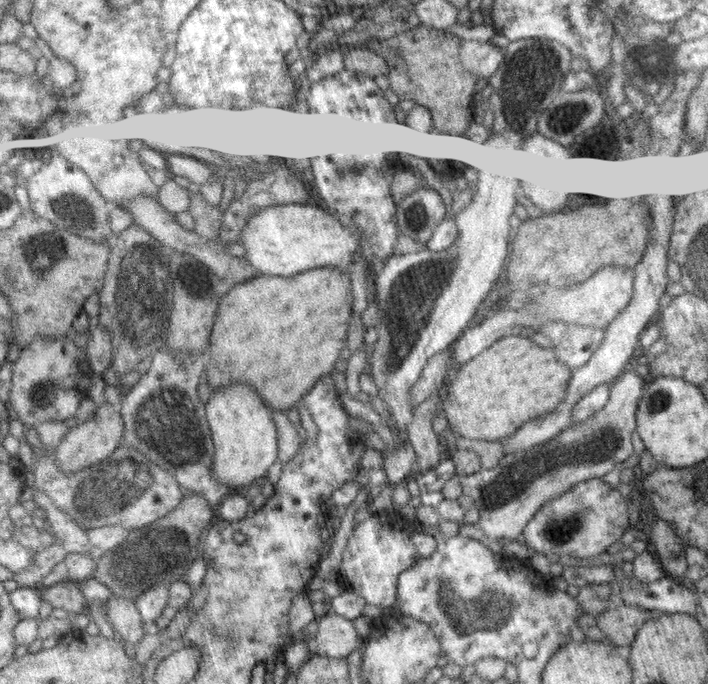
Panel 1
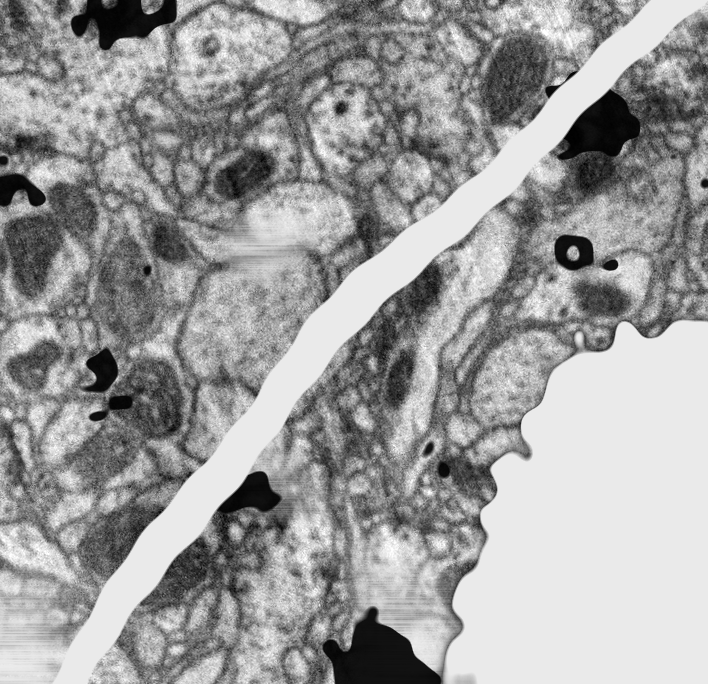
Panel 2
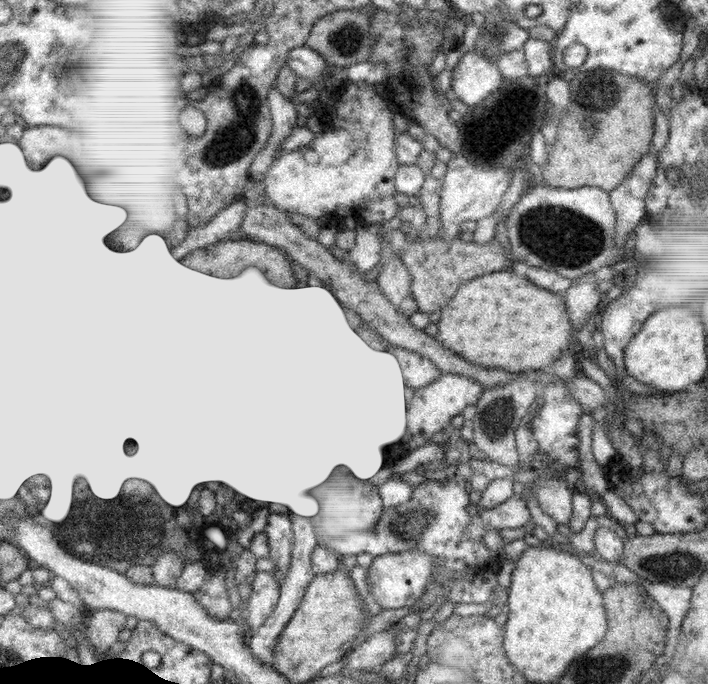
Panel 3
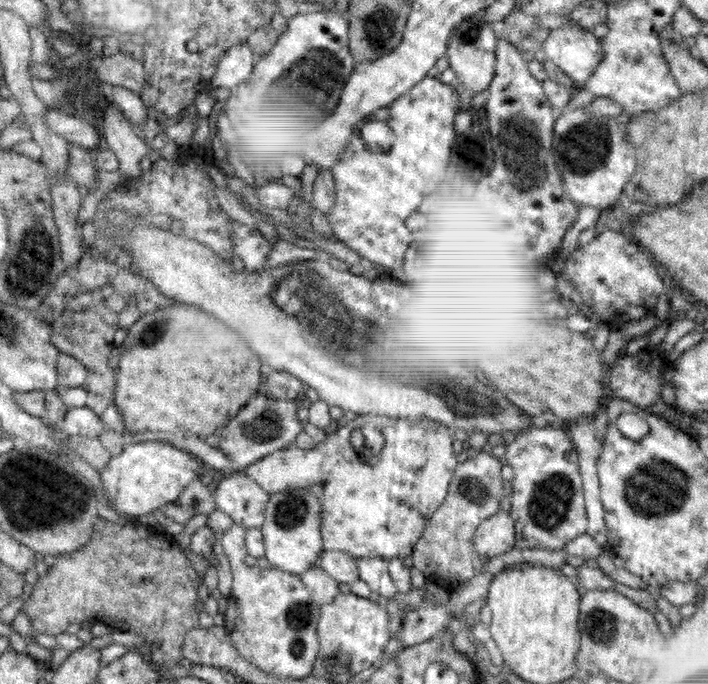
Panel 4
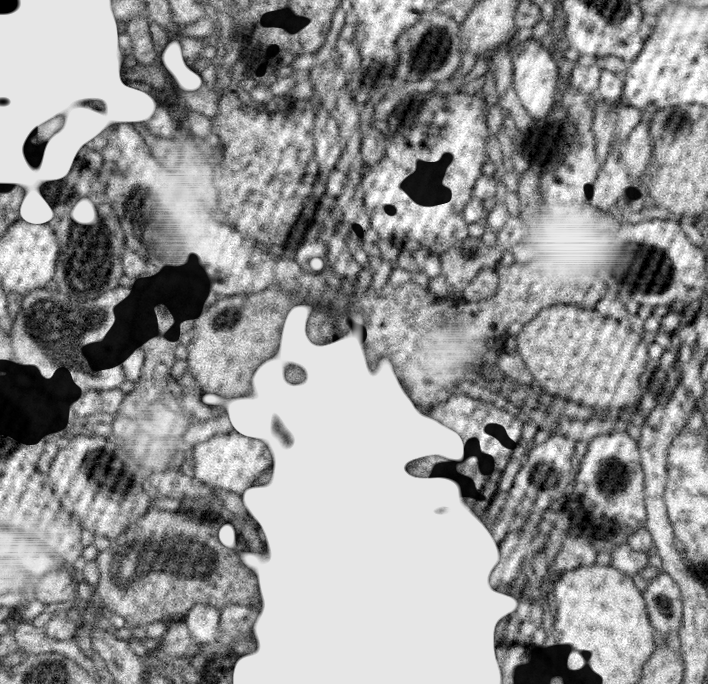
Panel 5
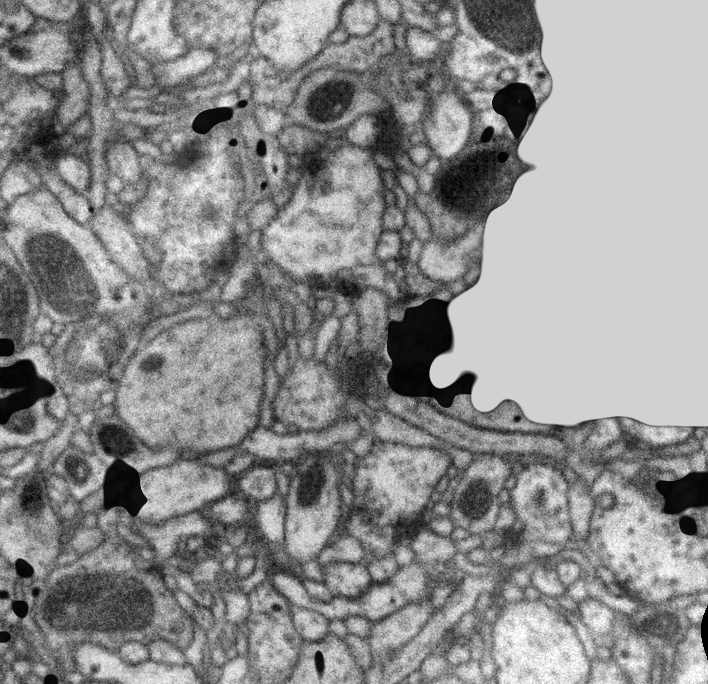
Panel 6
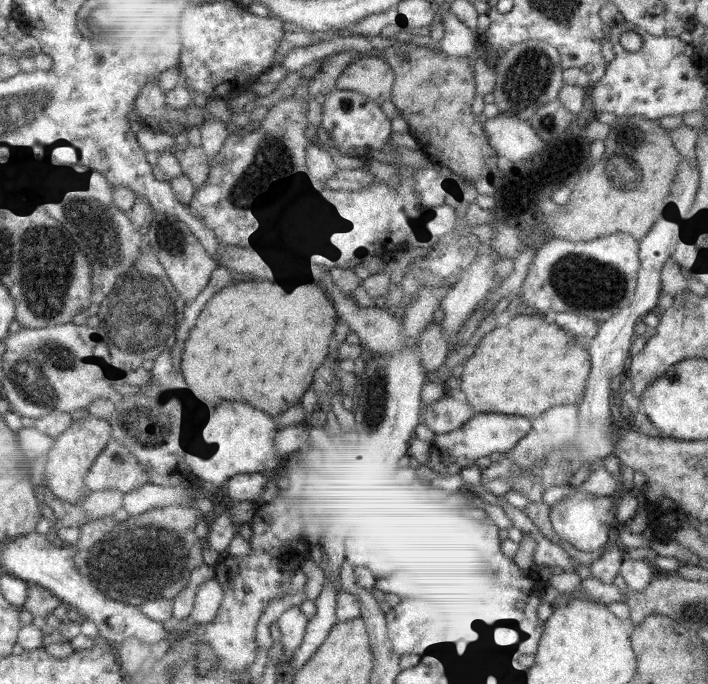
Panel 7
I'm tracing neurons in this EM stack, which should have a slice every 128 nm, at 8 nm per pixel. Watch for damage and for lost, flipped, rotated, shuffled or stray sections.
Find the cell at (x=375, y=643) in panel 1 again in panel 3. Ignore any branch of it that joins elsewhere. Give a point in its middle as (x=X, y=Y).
(x=395, y=580)

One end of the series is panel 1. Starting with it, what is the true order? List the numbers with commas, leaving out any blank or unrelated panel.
1, 2, 7, 3, 6, 5, 4

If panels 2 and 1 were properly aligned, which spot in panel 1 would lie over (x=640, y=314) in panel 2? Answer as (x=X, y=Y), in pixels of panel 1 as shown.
(x=629, y=320)

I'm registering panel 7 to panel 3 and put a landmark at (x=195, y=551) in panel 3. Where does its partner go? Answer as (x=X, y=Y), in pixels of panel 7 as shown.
(x=223, y=592)

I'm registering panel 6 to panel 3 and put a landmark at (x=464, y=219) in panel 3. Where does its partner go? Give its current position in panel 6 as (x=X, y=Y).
(x=447, y=284)

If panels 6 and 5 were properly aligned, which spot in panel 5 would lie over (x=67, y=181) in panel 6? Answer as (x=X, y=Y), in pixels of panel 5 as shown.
(x=160, y=129)

